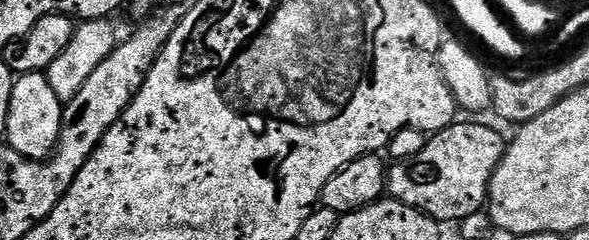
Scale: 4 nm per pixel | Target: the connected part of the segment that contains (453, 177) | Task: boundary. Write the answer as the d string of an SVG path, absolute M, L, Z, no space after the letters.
M454 121L449 127L436 132L426 142L423 153L414 159L403 159L394 162L387 171L387 191L392 198L403 205L413 207L416 211L424 211L426 215L438 221L455 219L462 221L486 206L489 198L489 183L501 159L505 156L507 139L504 139L493 127L485 123L461 123Z

